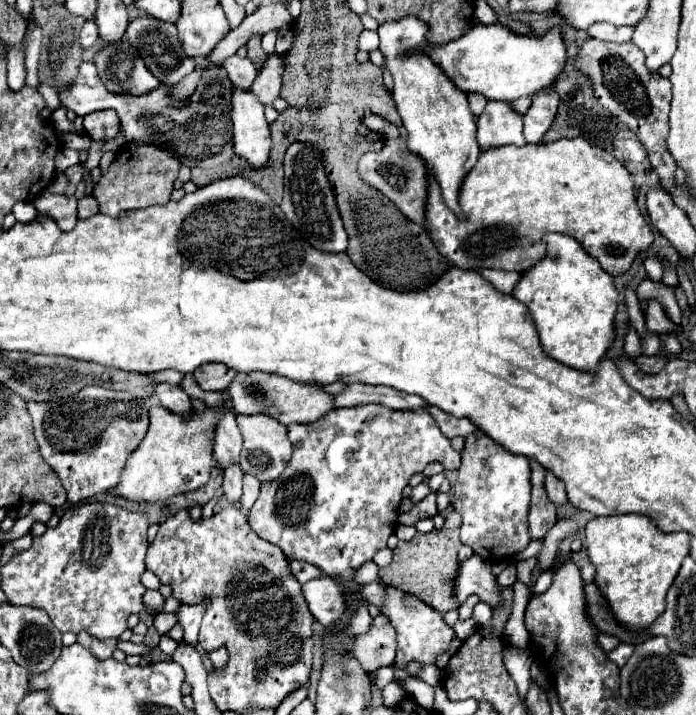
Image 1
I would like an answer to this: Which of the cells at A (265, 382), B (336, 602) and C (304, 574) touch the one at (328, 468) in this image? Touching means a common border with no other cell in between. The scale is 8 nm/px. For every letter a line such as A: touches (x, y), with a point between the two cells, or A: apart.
A: touches (312, 422)
B: touches (343, 592)
C: touches (311, 564)

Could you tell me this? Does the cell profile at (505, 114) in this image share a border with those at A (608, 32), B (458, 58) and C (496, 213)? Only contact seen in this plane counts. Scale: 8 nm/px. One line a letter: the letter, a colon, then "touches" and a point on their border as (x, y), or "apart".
A: apart
B: touches (499, 100)
C: touches (503, 146)

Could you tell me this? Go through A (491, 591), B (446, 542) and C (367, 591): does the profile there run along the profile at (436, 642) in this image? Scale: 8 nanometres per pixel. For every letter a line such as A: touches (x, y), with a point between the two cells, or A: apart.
A: apart
B: touches (416, 596)
C: touches (384, 598)

